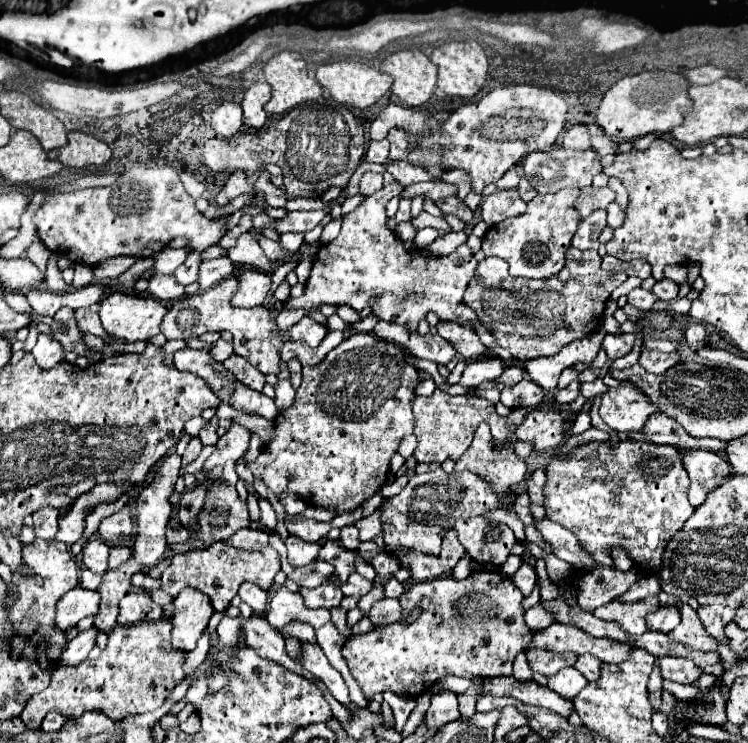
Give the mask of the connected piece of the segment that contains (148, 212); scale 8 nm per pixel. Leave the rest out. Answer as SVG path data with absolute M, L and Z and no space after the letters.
M135 166L105 188L85 188L61 192L47 198L33 216L37 236L55 254L73 262L95 266L115 256L153 258L169 240L181 236L189 240L193 252L175 270L175 278L187 286L199 276L201 252L217 244L223 236L225 220L209 220L195 208L195 200L185 194L179 174L173 166Z

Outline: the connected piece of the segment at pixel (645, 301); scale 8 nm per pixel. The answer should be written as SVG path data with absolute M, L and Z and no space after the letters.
M635 288L635 290L631 290L631 292L627 294L627 298L629 298L629 304L633 304L633 306L639 308L639 310L651 310L653 304L655 304L655 300L657 300L657 296L653 296L653 292L649 292L649 290L645 290L645 288Z

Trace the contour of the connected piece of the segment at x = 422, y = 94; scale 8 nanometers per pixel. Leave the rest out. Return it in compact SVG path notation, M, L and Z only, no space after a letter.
M417 48L399 50L387 56L379 70L393 76L391 94L409 108L423 106L435 90L437 66Z

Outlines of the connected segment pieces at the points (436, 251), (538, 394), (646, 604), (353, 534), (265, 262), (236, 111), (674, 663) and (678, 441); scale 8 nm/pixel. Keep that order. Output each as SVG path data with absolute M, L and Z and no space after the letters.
M449 232L449 234L437 238L433 244L425 246L423 252L431 254L431 256L447 256L463 242L467 242L467 234L465 232Z
M523 378L515 388L505 388L501 394L501 402L507 408L515 408L515 406L537 406L545 400L545 392L531 382L529 378Z
M645 596L633 604L621 604L621 602L613 602L613 604L607 604L607 606L601 606L597 608L593 614L601 620L607 620L607 622L619 622L619 626L631 634L631 636L639 636L639 634L645 634L647 632L647 626L645 626L645 616L653 610L659 608L659 598L657 596Z
M355 526L341 528L341 542L343 542L345 548L357 550L357 546L359 546L359 532L357 532L357 528Z
M245 232L243 236L239 236L237 244L233 248L229 248L225 252L225 256L229 260L233 260L235 264L249 264L249 266L261 268L267 274L271 274L275 268L275 264L265 256L261 246L257 244L257 238L251 232Z
M223 102L219 108L213 110L209 124L219 138L231 138L241 130L243 126L241 120L243 120L241 106L235 102Z
M657 658L657 666L663 678L679 684L693 684L701 676L701 670L691 658Z
M655 412L649 416L649 420L643 424L641 434L645 436L647 442L653 444L671 444L675 448L679 448L681 452L693 450L693 448L705 448L705 450L725 450L727 442L717 440L717 438L695 438L691 434L685 432L685 428L675 422L673 418L665 416L663 412Z

